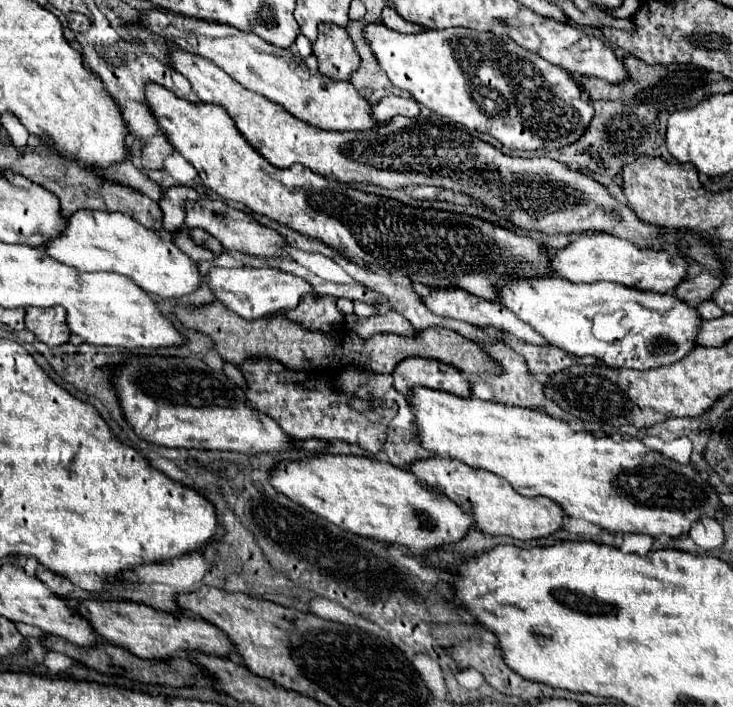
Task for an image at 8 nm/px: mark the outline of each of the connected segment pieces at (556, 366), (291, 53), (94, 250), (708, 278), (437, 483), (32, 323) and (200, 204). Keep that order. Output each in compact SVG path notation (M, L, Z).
M503 333L503 343L509 345L511 349L515 349L519 355L523 355L529 369L537 375L541 375L541 373L553 375L553 373L567 369L581 361L579 357L573 357L571 353L565 353L563 349L557 349L553 345L545 345L545 347L531 345L531 343L525 343L509 333Z
M141 11L143 27L161 33L173 45L197 53L225 73L229 73L235 81L239 81L245 89L265 95L269 101L281 105L297 119L315 125L319 129L335 129L335 131L365 131L381 125L371 111L371 103L349 83L349 81L333 81L323 77L317 69L317 57L301 57L295 47L281 49L261 41L255 33L245 33L233 29L231 25L201 21L177 13L163 11Z
M79 211L69 219L61 237L45 247L49 257L79 271L113 271L131 277L141 289L161 299L179 299L201 287L197 263L189 259L173 241L163 241L151 229L143 227L125 213Z
M703 271L697 277L691 277L687 281L683 281L679 287L673 289L673 293L677 297L681 297L683 301L687 301L689 305L701 305L703 301L709 301L713 295L713 289L717 289L717 275L713 275L711 271Z
M431 457L423 461L415 461L409 465L409 471L429 487L437 489L439 493L445 493L447 497L453 497L457 505L461 505L463 511L473 511L477 517L477 529L491 533L491 535L509 535L513 539L531 541L541 539L557 533L563 529L567 515L553 505L553 501L545 501L545 497L521 497L505 479L481 471L481 469L469 469L463 461L453 461L445 457Z
M29 307L25 315L25 327L47 347L57 347L69 341L71 329L65 323L65 309L37 309Z
M201 197L197 201L187 201L185 203L185 225L187 227L199 227L199 229L211 233L215 239L221 241L221 245L227 251L229 249L237 249L237 251L243 251L243 253L249 253L249 255L259 255L259 257L287 255L281 249L285 239L279 233L259 225L251 215L247 215L245 211L233 209L233 207L229 207L223 201L211 201L207 197Z

